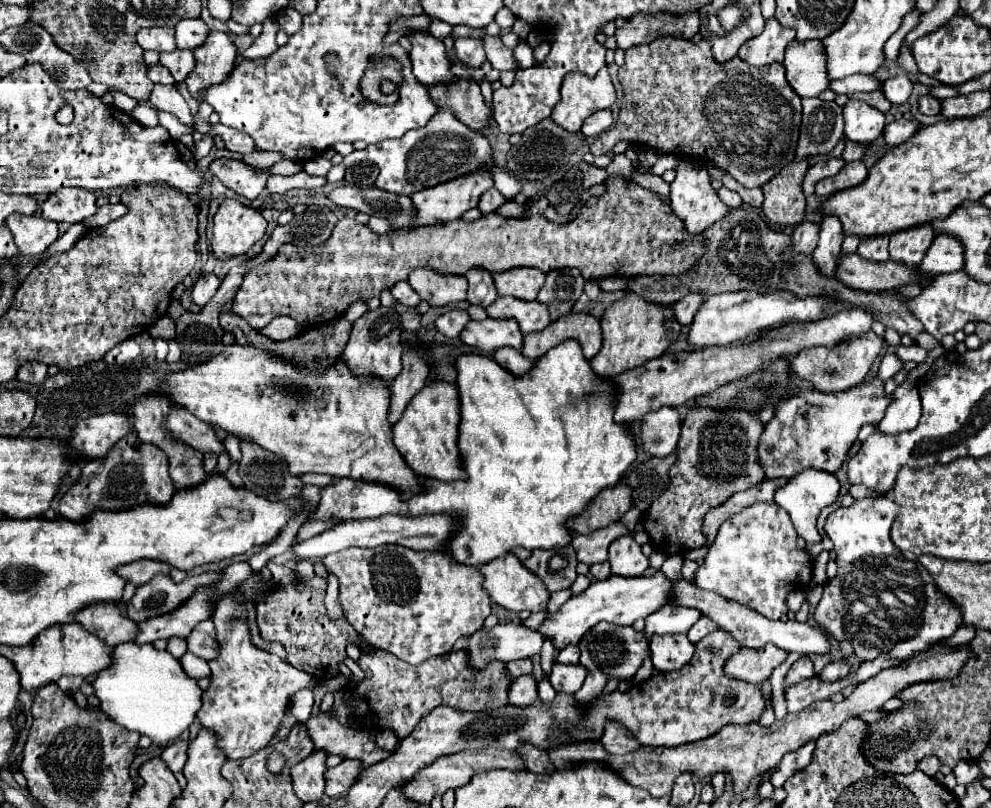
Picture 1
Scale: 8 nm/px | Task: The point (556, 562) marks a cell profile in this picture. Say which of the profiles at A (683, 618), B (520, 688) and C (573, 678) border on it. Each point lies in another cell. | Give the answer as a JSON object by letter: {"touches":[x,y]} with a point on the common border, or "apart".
{"A":"apart","B":"apart","C":"apart"}

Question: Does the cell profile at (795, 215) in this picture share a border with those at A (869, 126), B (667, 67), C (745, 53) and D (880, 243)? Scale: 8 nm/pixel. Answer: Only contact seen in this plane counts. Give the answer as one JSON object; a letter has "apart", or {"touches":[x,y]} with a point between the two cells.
{"A":"apart","B":{"touches":[777,173]},"C":"apart","D":"apart"}

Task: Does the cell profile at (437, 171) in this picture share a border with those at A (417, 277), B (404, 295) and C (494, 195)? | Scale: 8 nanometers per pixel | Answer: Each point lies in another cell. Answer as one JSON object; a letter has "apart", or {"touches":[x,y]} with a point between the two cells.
{"A":"apart","B":"apart","C":{"touches":[500,192]}}

